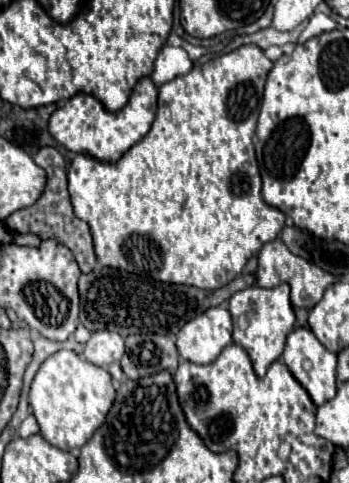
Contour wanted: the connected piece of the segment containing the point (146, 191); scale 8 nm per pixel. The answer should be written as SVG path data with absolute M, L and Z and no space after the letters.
M251 44L241 46L241 48L237 48L225 56L213 58L201 66L195 66L189 74L177 76L159 88L159 108L157 108L155 122L151 124L151 130L147 132L147 136L141 142L131 146L121 156L119 162L109 164L109 162L101 162L97 158L85 156L85 154L77 154L73 158L71 168L67 172L69 194L71 194L75 214L81 220L85 220L91 228L95 256L97 256L99 264L111 266L117 270L125 270L131 274L139 274L139 276L149 276L149 278L155 278L161 282L199 286L203 290L217 290L217 288L225 286L227 282L231 282L235 276L239 276L241 270L245 268L247 260L253 254L259 254L263 244L267 244L279 236L281 228L285 226L285 214L263 202L263 198L261 198L261 176L259 176L259 168L257 168L257 160L255 160L255 152L253 152L255 122L257 122L259 108L261 108L265 78L267 78L271 66L273 66L273 62L263 54L263 50L259 46L251 46Z

